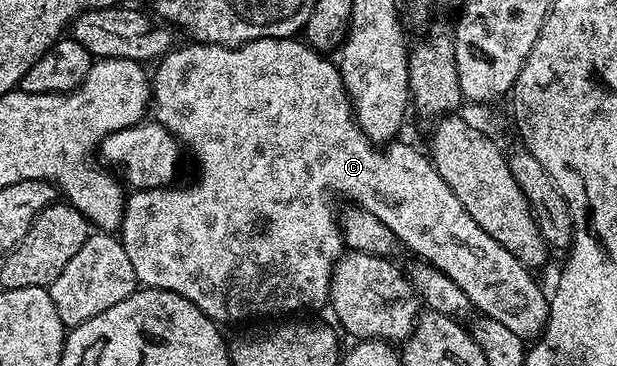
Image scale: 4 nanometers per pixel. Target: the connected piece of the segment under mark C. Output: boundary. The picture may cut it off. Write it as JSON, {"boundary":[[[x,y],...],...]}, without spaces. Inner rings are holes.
{"boundary":[[[263,37],[257,41],[251,41],[245,45],[201,45],[199,43],[187,43],[179,49],[179,47],[173,48],[171,51],[164,54],[155,62],[154,68],[156,68],[156,74],[153,72],[150,77],[150,84],[152,86],[152,96],[150,98],[150,109],[154,114],[154,120],[159,125],[165,125],[174,136],[179,140],[181,146],[185,150],[188,149],[196,156],[196,165],[200,168],[200,174],[196,177],[196,182],[193,185],[180,185],[175,187],[165,187],[163,189],[137,189],[127,194],[124,202],[124,218],[120,220],[120,227],[118,230],[118,236],[120,242],[126,247],[126,255],[130,259],[130,264],[134,267],[134,275],[137,282],[141,286],[149,289],[165,289],[166,291],[174,291],[178,295],[182,295],[186,299],[190,299],[190,303],[194,303],[194,307],[198,307],[205,313],[205,315],[214,322],[223,323],[223,321],[244,321],[247,317],[272,317],[268,319],[276,319],[279,313],[288,313],[284,315],[300,315],[303,309],[320,309],[329,304],[328,292],[332,286],[332,268],[336,266],[336,262],[340,260],[342,256],[342,250],[345,248],[344,238],[340,236],[340,226],[338,224],[338,213],[334,208],[332,210],[332,196],[335,193],[341,193],[342,196],[348,197],[347,199],[351,204],[360,205],[366,211],[370,211],[370,215],[378,215],[378,219],[382,219],[382,223],[386,223],[386,227],[390,227],[390,231],[394,231],[394,235],[400,242],[401,246],[413,249],[415,256],[419,260],[427,261],[432,264],[433,267],[440,269],[450,279],[454,281],[466,293],[467,299],[471,308],[475,310],[477,314],[484,317],[492,317],[498,323],[502,323],[502,327],[510,327],[510,331],[514,331],[514,335],[525,339],[535,338],[537,335],[543,333],[545,325],[548,323],[548,302],[549,298],[546,293],[540,290],[540,285],[531,277],[529,266],[521,263],[520,260],[515,257],[510,251],[506,251],[506,247],[502,247],[496,242],[490,235],[486,235],[486,231],[482,231],[482,227],[478,227],[478,223],[474,223],[474,219],[470,219],[470,211],[466,211],[466,207],[462,207],[462,203],[458,203],[458,195],[454,195],[454,191],[450,191],[450,187],[446,187],[446,183],[438,175],[438,171],[432,166],[431,160],[427,156],[424,157],[415,149],[412,145],[396,145],[397,143],[388,143],[383,147],[377,147],[373,142],[369,141],[368,137],[363,133],[359,127],[359,123],[356,122],[356,116],[352,110],[351,99],[348,97],[347,89],[343,83],[343,77],[340,74],[340,66],[335,60],[327,61],[327,56],[321,55],[317,50],[313,49],[311,45],[305,43],[303,40],[296,37]]]}

